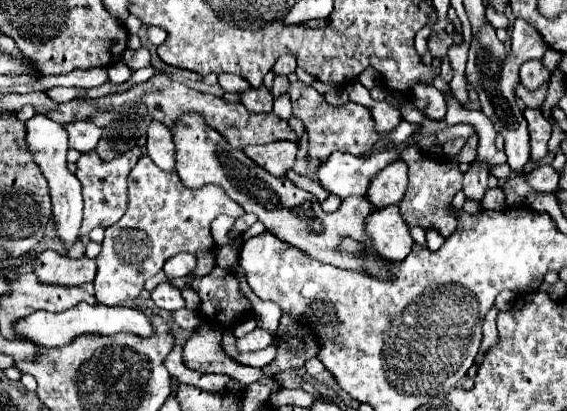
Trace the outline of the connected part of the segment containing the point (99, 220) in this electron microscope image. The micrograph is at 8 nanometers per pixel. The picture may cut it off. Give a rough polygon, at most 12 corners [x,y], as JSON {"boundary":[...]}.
{"boundary":[[142,150],[76,162],[84,218],[80,236],[126,212],[126,178]]}

